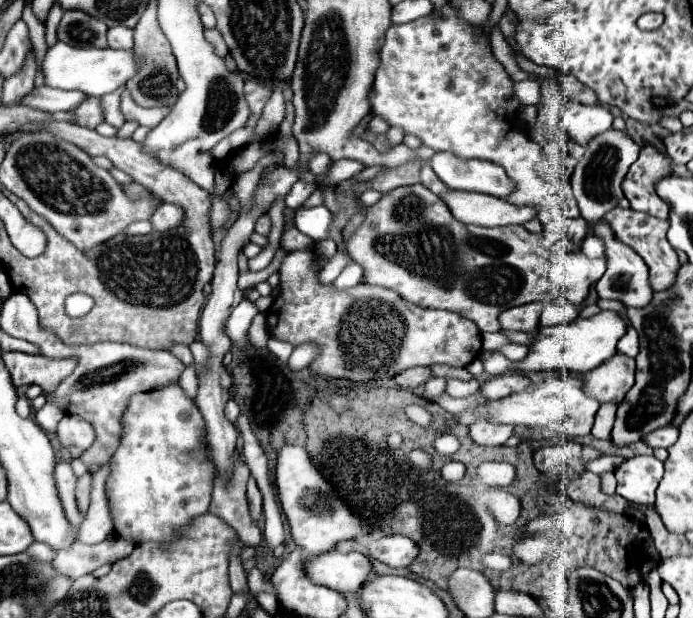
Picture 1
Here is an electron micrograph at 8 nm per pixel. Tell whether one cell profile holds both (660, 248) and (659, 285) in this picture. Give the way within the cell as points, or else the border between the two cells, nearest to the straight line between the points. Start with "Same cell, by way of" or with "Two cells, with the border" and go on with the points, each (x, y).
Same cell, by way of (662, 267), (660, 282)

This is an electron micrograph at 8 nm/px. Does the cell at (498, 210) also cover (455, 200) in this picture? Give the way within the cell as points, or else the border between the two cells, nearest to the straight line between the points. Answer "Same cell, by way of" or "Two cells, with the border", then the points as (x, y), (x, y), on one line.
Same cell, by way of (477, 209)

